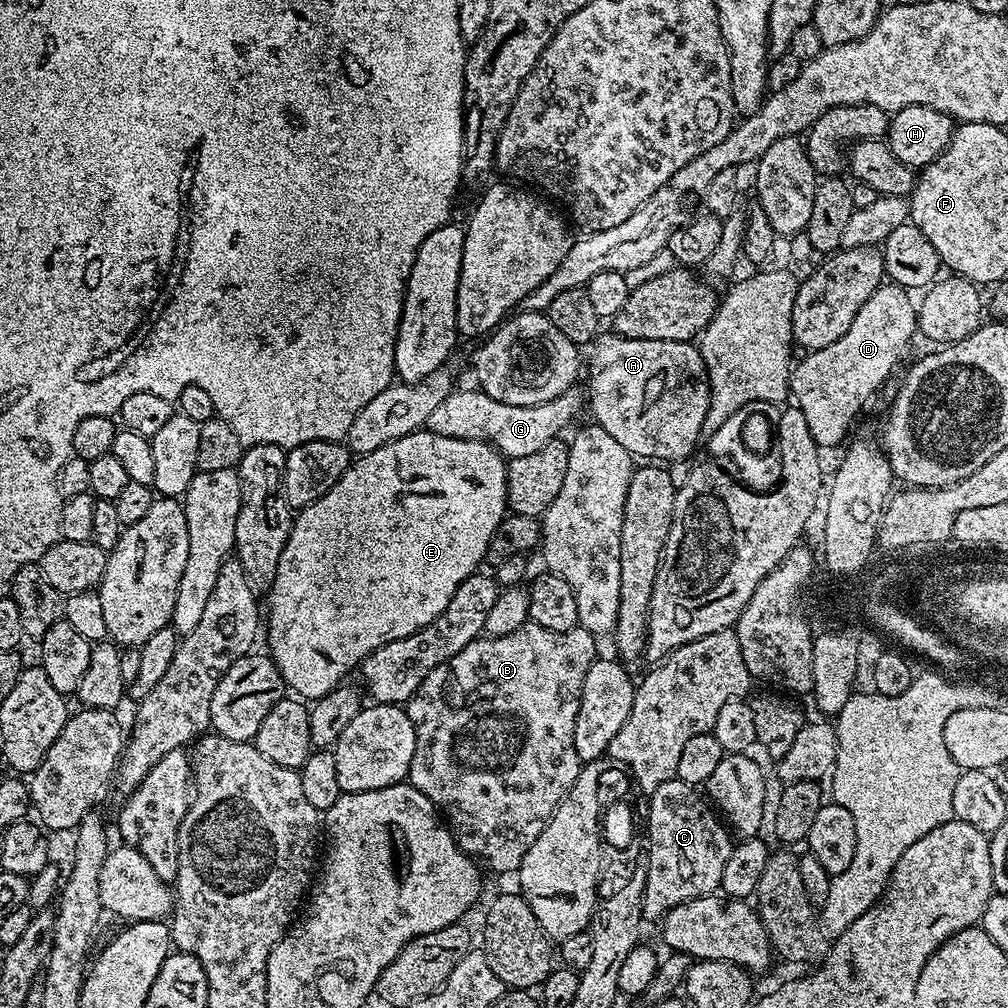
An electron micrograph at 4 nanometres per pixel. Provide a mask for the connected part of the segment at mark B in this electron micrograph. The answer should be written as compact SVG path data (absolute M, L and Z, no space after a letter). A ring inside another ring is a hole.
M529 622L523 624L518 630L514 630L514 634L485 635L483 638L477 638L474 642L470 642L470 646L458 650L454 658L434 666L434 670L426 674L422 686L418 686L418 690L406 705L416 739L414 758L410 762L410 770L406 777L407 783L422 794L426 794L428 801L436 805L437 809L443 813L450 825L452 835L456 838L457 846L477 861L488 860L489 866L496 872L515 873L519 869L526 850L530 850L538 834L542 834L546 822L552 817L554 810L570 790L570 786L574 786L580 773L582 761L574 750L574 722L578 718L580 691L582 682L586 682L586 670L590 670L592 661L598 656L596 640L588 632L591 631L584 626L577 626L565 632L555 632Z

